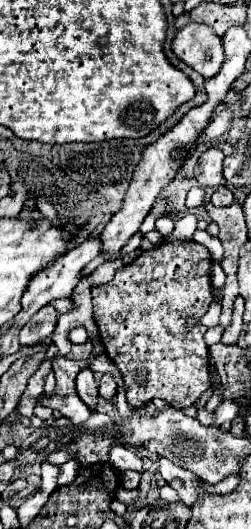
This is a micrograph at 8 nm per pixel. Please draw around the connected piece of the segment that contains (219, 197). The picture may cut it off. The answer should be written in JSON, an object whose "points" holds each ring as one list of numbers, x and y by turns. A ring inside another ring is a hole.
{"points":[[225,185,217,187,215,193,211,195,211,203,217,205,217,207,227,207,227,205,231,205,231,203,233,203,233,193,231,193,231,189,227,189]]}

